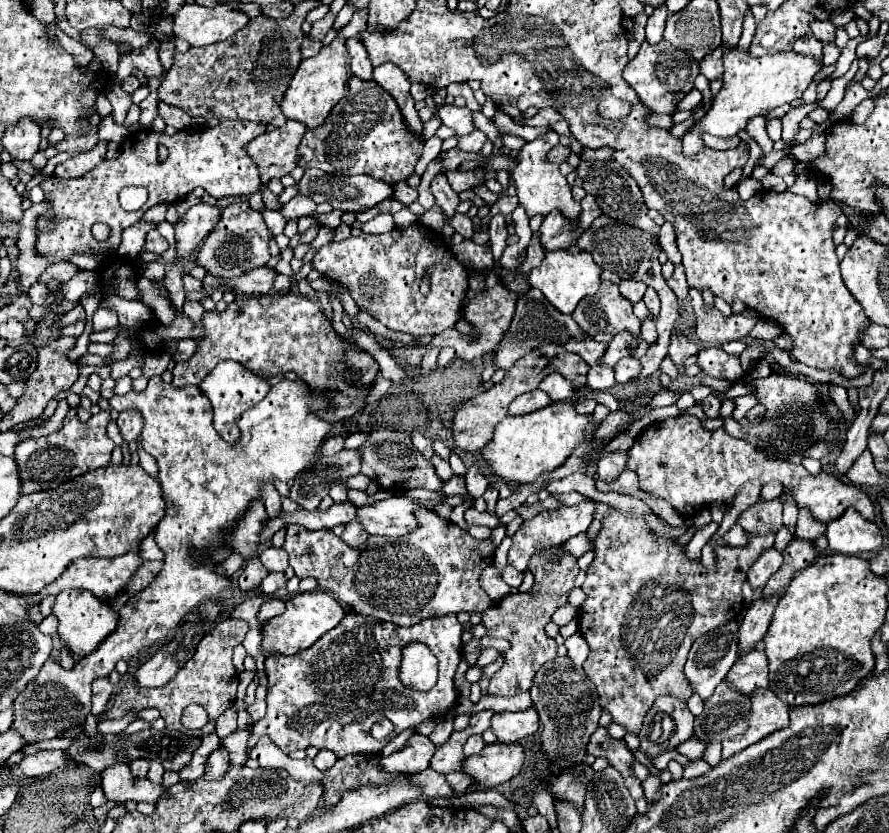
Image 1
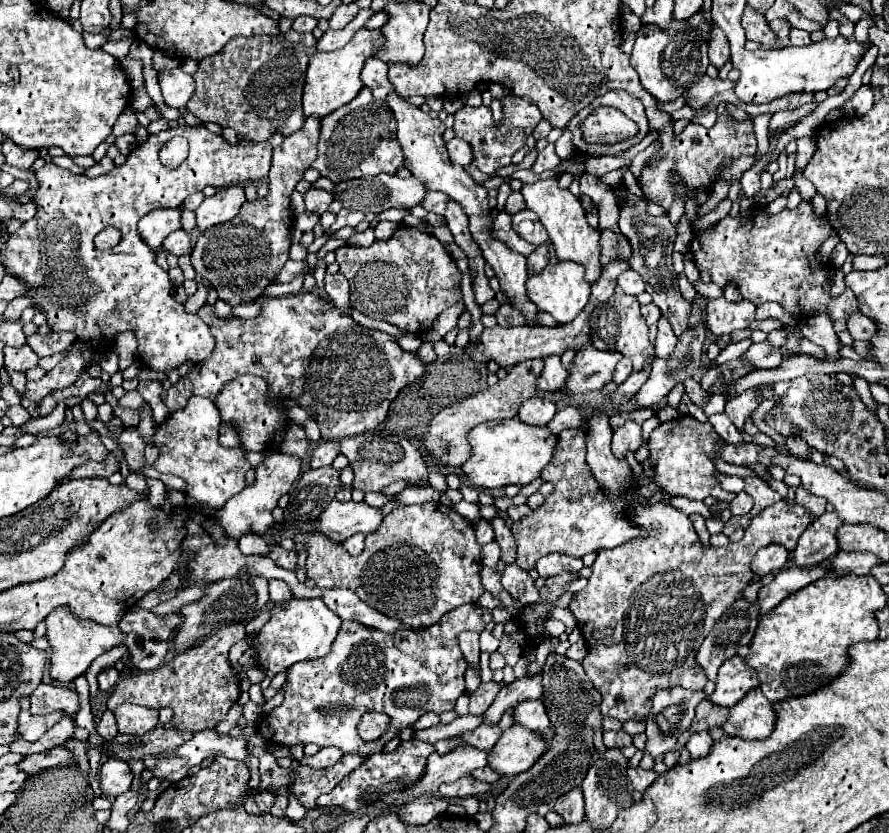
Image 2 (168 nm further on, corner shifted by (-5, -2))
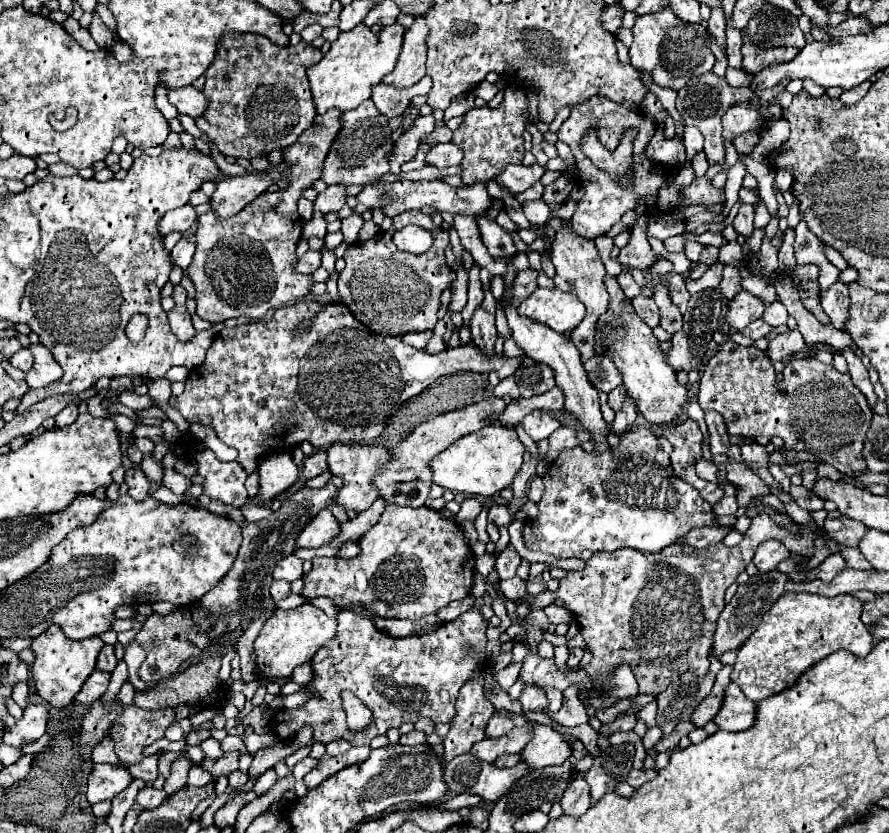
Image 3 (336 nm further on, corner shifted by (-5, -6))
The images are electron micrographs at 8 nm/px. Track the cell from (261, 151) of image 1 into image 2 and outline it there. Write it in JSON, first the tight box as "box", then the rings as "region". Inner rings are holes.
{"box":[191,116,321,306],"region":[[[309,116],[303,128],[283,140],[279,148],[273,150],[273,166],[269,170],[269,194],[265,198],[245,202],[237,218],[227,224],[217,224],[205,230],[193,248],[191,266],[201,278],[207,278],[219,294],[219,300],[239,306],[243,302],[253,302],[265,294],[265,288],[275,282],[275,276],[289,260],[293,210],[291,194],[303,172],[311,168],[317,158],[317,140],[321,132],[321,118]]]}

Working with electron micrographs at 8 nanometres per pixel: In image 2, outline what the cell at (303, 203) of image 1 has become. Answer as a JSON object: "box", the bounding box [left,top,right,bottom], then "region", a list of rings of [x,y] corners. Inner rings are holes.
{"box":[305,188,333,214],"region":[[[311,188],[305,196],[305,206],[309,212],[317,212],[317,214],[325,214],[329,204],[333,202],[333,196],[321,188]]]}

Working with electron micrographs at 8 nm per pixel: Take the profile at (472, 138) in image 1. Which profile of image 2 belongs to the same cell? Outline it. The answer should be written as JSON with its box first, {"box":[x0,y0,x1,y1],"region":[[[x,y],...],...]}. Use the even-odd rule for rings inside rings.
{"box":[447,138,473,166],"region":[[[453,138],[447,142],[447,150],[449,150],[449,158],[453,160],[453,164],[459,164],[459,166],[469,166],[471,160],[473,160],[473,152],[471,152],[471,146],[461,140],[461,138]]]}

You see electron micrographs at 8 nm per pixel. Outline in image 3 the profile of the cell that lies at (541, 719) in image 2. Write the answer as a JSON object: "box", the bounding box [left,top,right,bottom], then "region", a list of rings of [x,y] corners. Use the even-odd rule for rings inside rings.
{"box":[519,686,549,712],"region":[[[529,686],[523,690],[521,698],[519,698],[521,706],[523,706],[523,712],[543,712],[549,708],[549,702],[545,698],[545,692],[537,686]]]}

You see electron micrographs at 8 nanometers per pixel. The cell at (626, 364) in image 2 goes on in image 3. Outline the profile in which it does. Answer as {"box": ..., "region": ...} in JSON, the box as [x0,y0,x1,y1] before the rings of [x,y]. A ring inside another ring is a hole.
{"box":[585,356,623,392],"region":[[[593,356],[591,360],[587,360],[585,370],[589,374],[591,384],[599,390],[599,392],[611,392],[613,388],[617,388],[619,384],[623,384],[623,378],[619,376],[619,370],[615,368],[615,364],[611,364],[611,360],[607,358],[597,358]]]}

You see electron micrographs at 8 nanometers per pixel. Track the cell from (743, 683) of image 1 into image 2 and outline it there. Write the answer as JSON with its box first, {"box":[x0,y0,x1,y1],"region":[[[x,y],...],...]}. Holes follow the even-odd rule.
{"box":[707,656,759,708],"region":[[[733,656],[719,668],[715,692],[707,696],[707,700],[711,700],[711,704],[731,708],[755,686],[759,686],[757,676],[751,674],[751,668],[747,668],[743,658]]]}

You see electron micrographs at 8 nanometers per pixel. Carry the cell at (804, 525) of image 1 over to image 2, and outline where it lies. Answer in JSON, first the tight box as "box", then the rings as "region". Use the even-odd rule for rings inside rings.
{"box":[795,486,827,516],"region":[[[799,486],[799,488],[795,490],[795,502],[797,502],[799,506],[807,508],[809,512],[815,512],[815,516],[821,516],[821,514],[825,512],[825,504],[827,504],[827,500],[811,494],[811,492],[805,490],[803,486]]]}

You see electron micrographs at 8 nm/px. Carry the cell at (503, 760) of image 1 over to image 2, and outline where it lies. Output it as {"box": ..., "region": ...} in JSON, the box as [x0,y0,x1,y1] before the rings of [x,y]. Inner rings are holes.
{"box":[487,724,545,776],"region":[[[513,724],[501,734],[487,760],[501,776],[517,776],[519,772],[529,770],[543,752],[545,740],[537,732],[531,732],[521,724]]]}

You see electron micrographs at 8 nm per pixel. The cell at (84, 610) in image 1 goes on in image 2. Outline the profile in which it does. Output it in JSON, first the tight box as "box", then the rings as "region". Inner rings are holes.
{"box":[45,608,123,684],"region":[[[57,608],[55,612],[51,612],[45,624],[47,624],[45,638],[49,640],[49,648],[51,648],[49,676],[59,684],[73,682],[77,676],[85,674],[85,670],[91,666],[91,662],[97,656],[123,642],[123,632],[119,632],[119,628],[103,628],[101,624],[95,624],[91,620],[75,620],[75,616],[67,612],[67,608]]]}

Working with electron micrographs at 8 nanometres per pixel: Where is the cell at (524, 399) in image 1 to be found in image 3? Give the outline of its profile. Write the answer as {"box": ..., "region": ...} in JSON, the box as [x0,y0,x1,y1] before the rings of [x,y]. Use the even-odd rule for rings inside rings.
{"box":[521,410,561,440],"region":[[[535,410],[535,412],[527,414],[521,424],[523,424],[525,432],[527,432],[531,438],[535,438],[535,440],[547,438],[553,430],[557,430],[557,428],[561,426],[559,420],[557,420],[553,414],[543,412],[543,410]]]}

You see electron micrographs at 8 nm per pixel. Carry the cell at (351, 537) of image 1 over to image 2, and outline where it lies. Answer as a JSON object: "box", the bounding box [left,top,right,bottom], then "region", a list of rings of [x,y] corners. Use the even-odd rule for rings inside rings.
{"box":[343,534,365,556],"region":[[[355,534],[355,536],[351,536],[351,538],[347,538],[347,540],[343,542],[343,548],[345,548],[351,556],[359,556],[359,554],[363,552],[363,540],[365,540],[363,534]]]}

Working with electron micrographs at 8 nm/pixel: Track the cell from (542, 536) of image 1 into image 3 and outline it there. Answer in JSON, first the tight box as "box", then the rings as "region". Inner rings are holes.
{"box":[523,426,715,560],"region":[[[631,426],[621,436],[619,450],[609,450],[601,456],[587,454],[581,446],[561,450],[559,458],[551,462],[543,476],[545,492],[537,502],[539,514],[523,526],[523,542],[529,550],[553,554],[555,558],[583,558],[589,560],[595,552],[615,552],[619,548],[635,548],[641,552],[659,552],[685,536],[691,528],[713,526],[715,514],[699,492],[679,480],[671,472],[671,444],[655,436],[647,426]]]}

